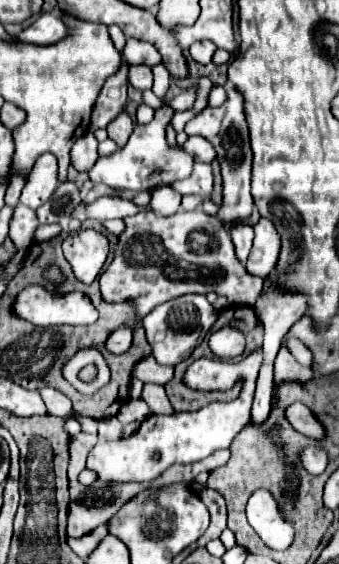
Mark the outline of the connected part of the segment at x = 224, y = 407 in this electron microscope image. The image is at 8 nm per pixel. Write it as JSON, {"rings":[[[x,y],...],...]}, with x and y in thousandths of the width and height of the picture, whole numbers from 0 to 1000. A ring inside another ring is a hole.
{"rings":[[[749,628],[708,638],[702,670],[714,670],[708,702],[684,713],[625,713],[584,730],[519,730],[513,738],[460,738],[448,734],[419,748],[401,770],[342,784],[289,784],[254,816],[254,830],[283,840],[295,855],[448,855],[507,823],[566,823],[619,809],[643,794],[673,794],[690,773],[737,748],[737,720],[749,706],[749,677],[761,652],[773,645],[773,628]],[[472,801],[472,816],[448,816],[448,805]]]}

